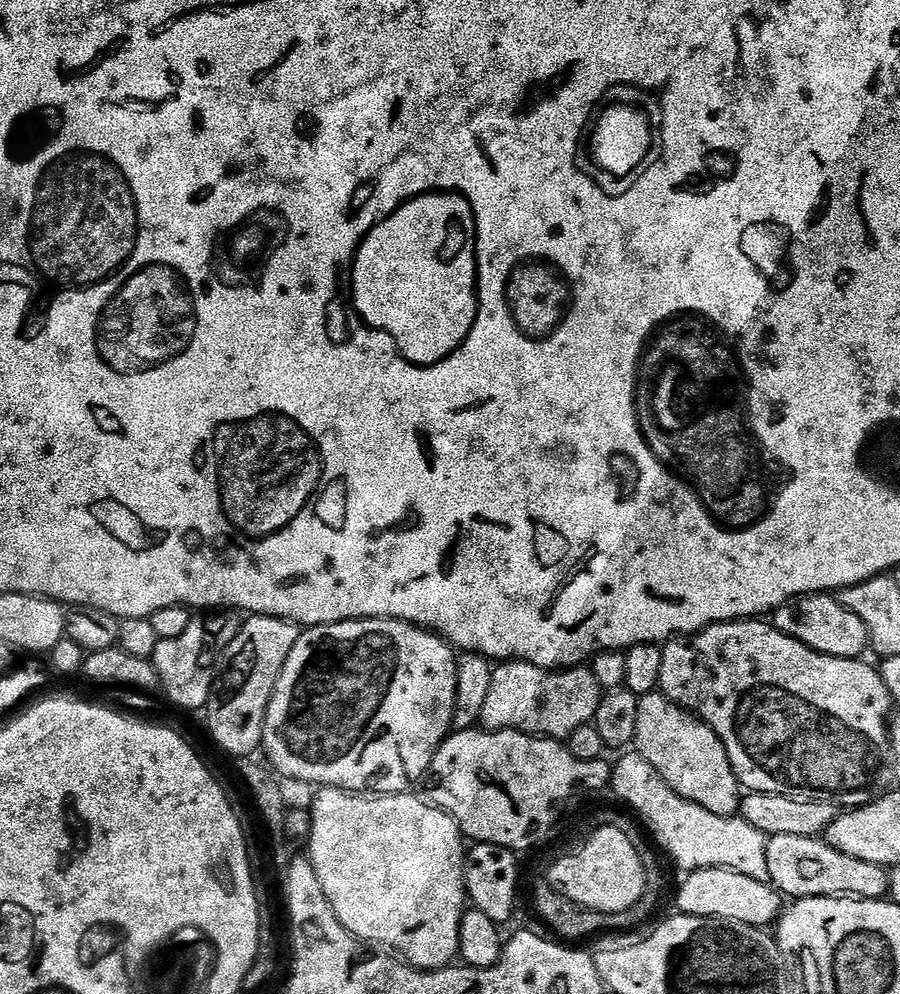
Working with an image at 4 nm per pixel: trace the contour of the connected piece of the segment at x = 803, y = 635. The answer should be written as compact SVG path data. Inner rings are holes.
M832 594L798 596L795 600L788 600L771 613L770 623L782 634L802 642L818 654L858 660L865 655L863 652L867 653L870 648L868 631L866 625L862 623L862 618L858 618L854 610L846 610L840 599Z

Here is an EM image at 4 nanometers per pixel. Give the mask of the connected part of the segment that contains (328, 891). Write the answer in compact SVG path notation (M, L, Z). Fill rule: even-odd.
M321 787L320 792L312 800L312 808L310 807L311 828L306 837L308 849L306 855L311 860L314 866L314 874L318 874L318 882L322 886L322 890L326 894L326 898L330 902L330 906L334 910L334 914L338 918L338 922L342 922L342 926L346 926L346 930L350 930L350 934L354 934L359 940L371 942L373 940L376 944L385 944L385 949L391 950L393 953L399 954L407 963L411 964L414 968L423 968L425 970L435 970L438 968L447 968L457 959L460 950L460 922L464 917L466 911L466 893L464 890L464 857L466 855L466 837L461 832L460 827L457 826L455 818L448 812L443 812L442 809L437 808L435 804L429 802L427 799L412 796L416 794L409 794L408 792L393 792L391 794L357 794L355 792L346 792L342 788L326 788Z

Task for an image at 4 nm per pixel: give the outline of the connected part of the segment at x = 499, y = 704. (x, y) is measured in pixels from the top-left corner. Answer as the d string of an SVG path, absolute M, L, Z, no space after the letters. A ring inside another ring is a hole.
M524 660L500 662L492 669L490 690L486 693L486 704L482 706L480 724L490 732L501 732L509 728L515 732L525 732L531 736L564 742L570 734L574 734L574 730L578 730L578 726L586 726L595 721L601 695L602 689L598 678L594 678L591 667L588 666L553 670L527 664Z

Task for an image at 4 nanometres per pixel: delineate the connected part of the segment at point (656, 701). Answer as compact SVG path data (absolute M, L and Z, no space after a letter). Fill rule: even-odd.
M659 690L640 697L634 748L682 798L719 816L731 816L739 811L742 786L724 743L699 716L681 708Z

